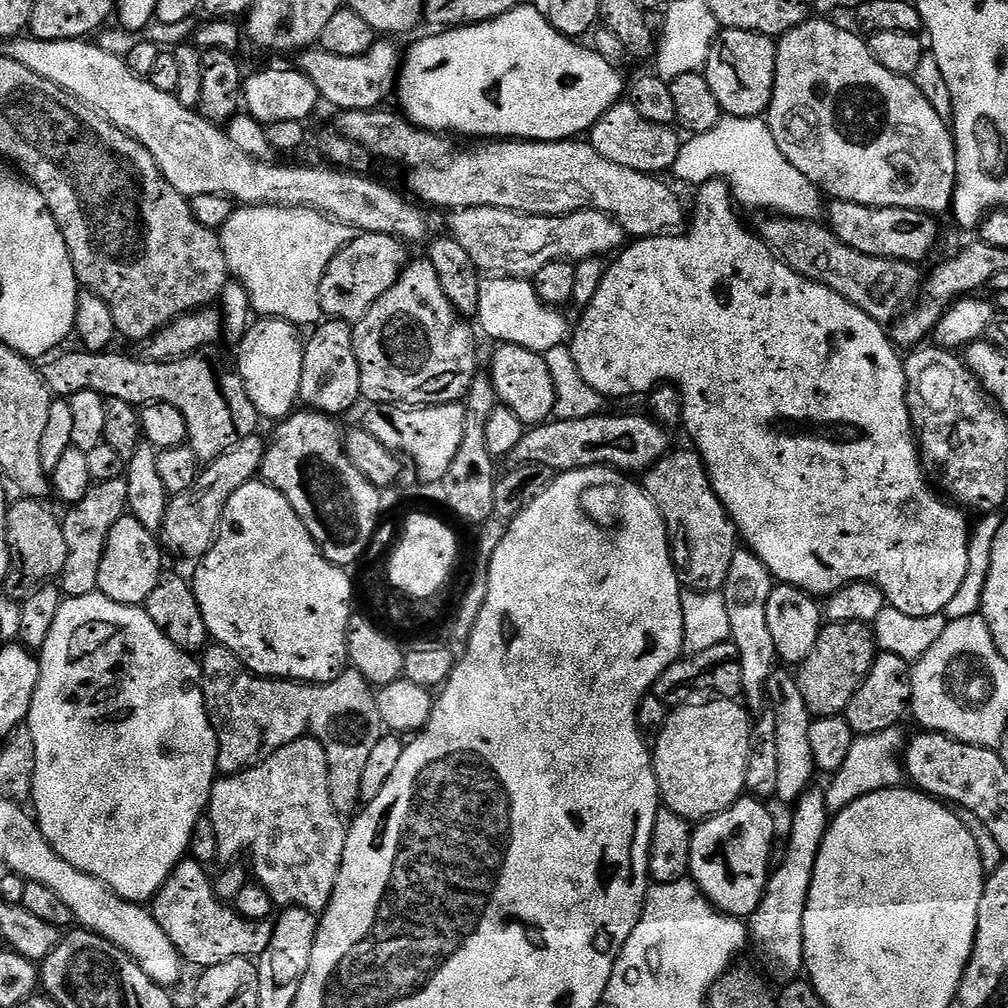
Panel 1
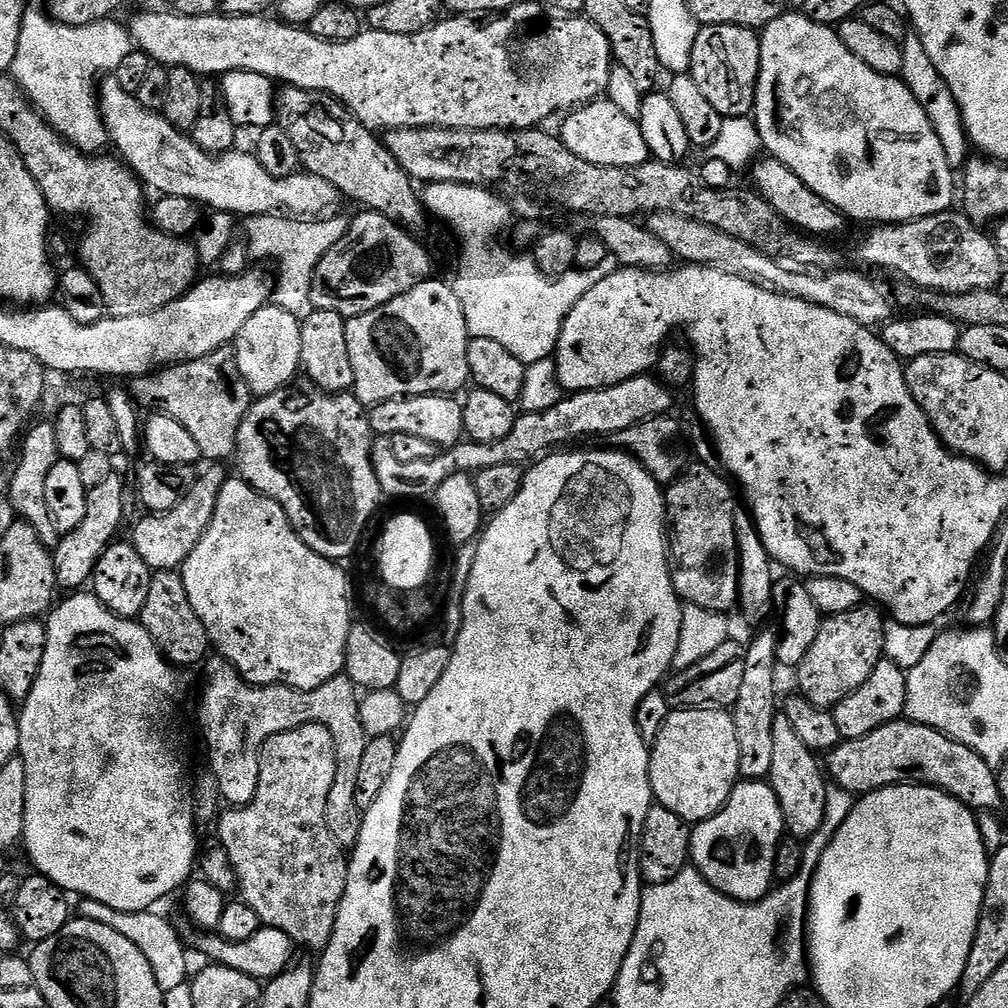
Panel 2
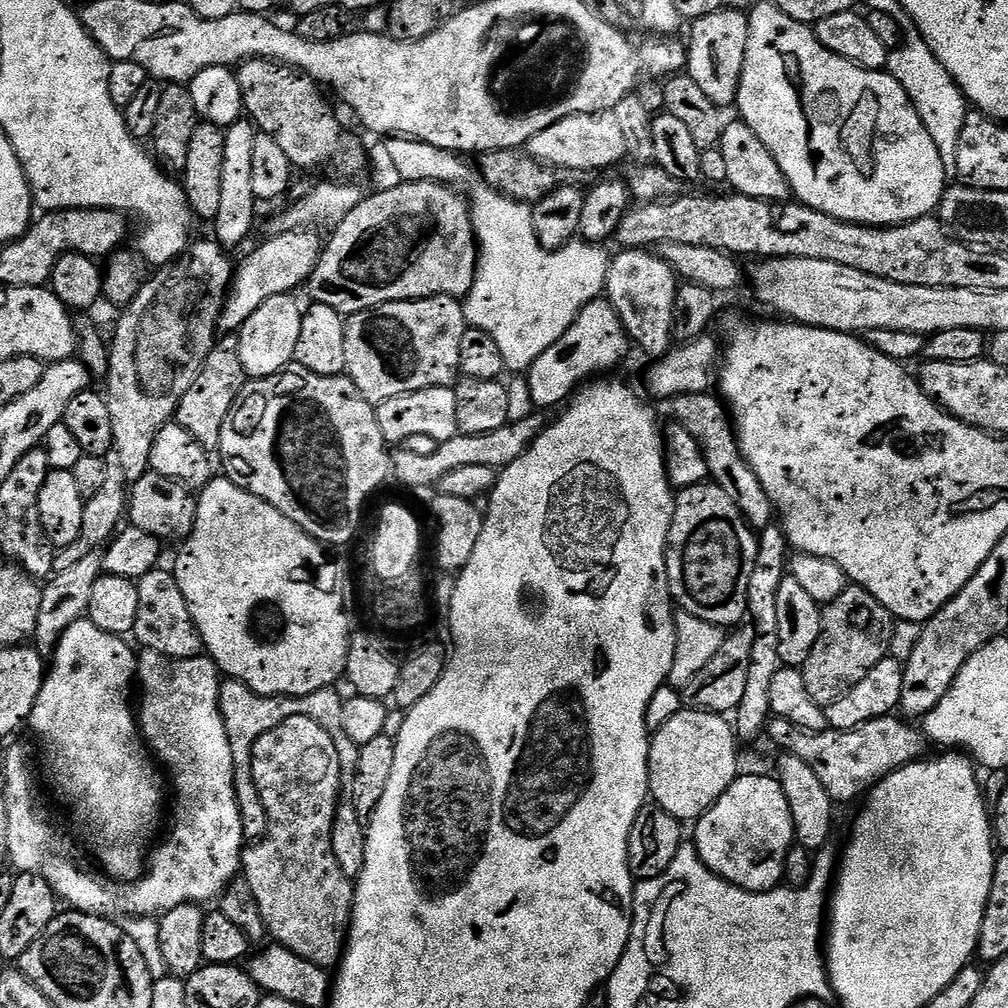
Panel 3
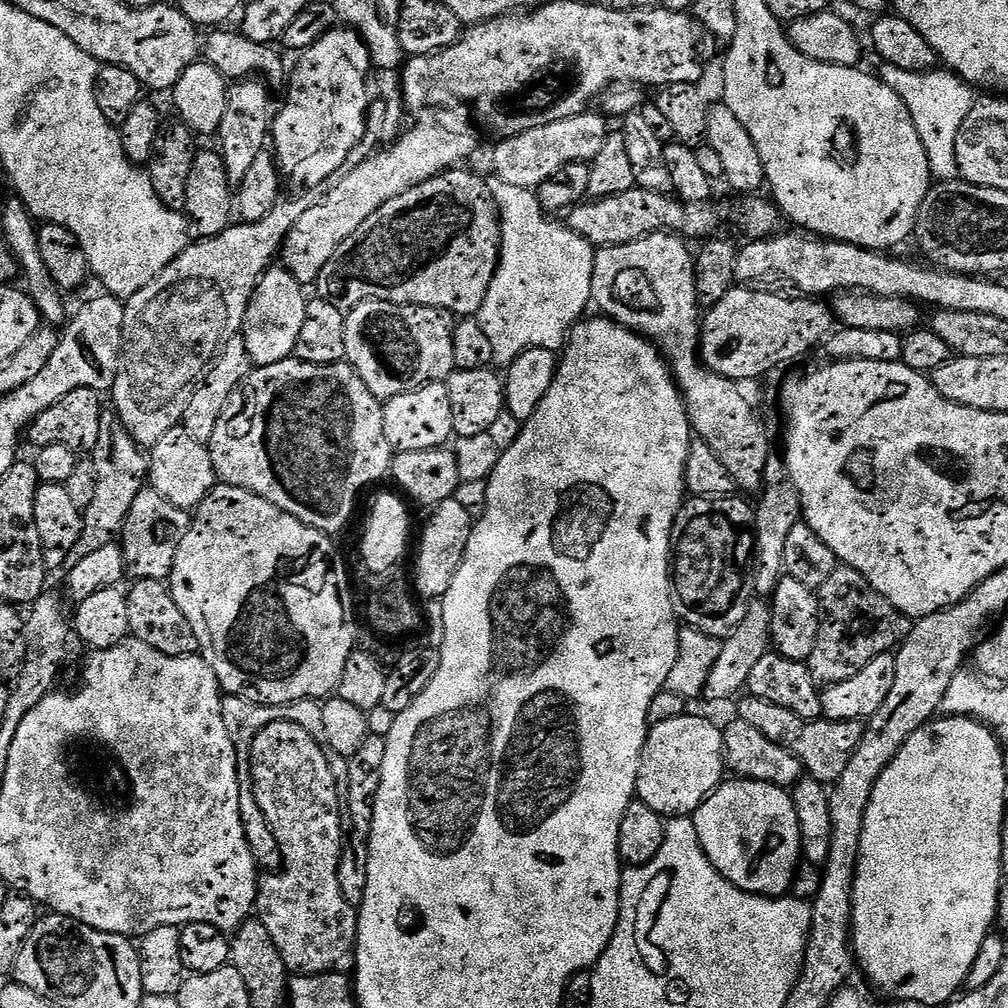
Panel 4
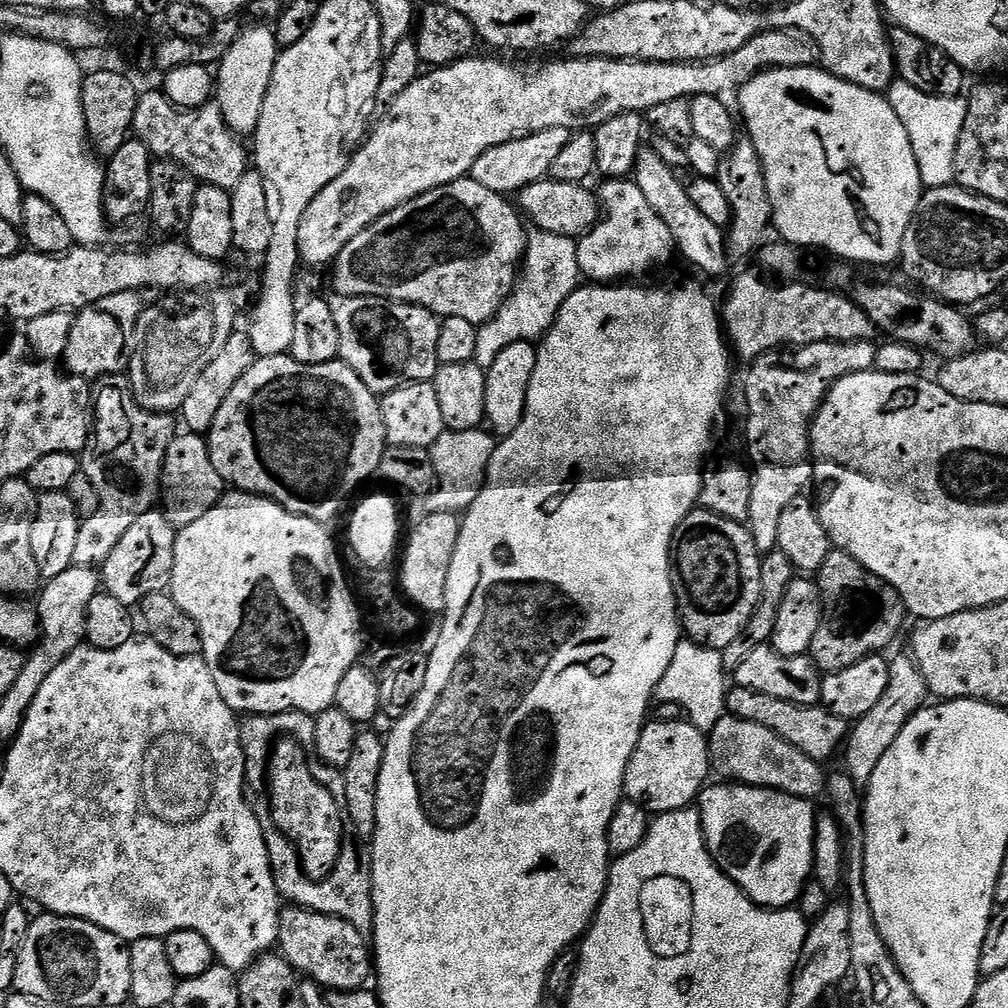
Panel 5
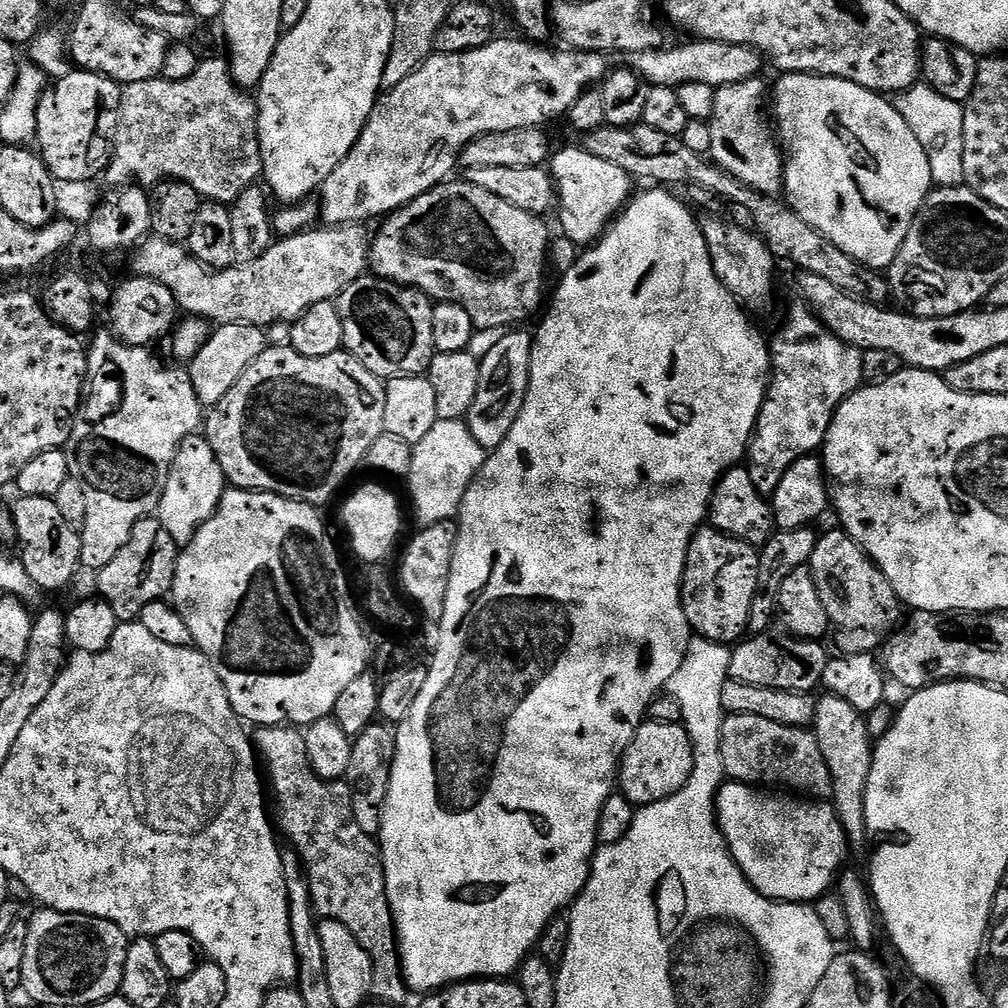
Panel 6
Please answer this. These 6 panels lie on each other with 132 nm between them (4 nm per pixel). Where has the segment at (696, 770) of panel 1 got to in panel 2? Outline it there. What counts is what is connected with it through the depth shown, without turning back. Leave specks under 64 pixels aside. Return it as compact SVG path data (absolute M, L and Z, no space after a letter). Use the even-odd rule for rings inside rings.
M678 708L669 711L666 722L648 753L648 777L657 805L685 820L689 826L701 824L724 807L738 781L738 734L734 734L731 711L722 708Z

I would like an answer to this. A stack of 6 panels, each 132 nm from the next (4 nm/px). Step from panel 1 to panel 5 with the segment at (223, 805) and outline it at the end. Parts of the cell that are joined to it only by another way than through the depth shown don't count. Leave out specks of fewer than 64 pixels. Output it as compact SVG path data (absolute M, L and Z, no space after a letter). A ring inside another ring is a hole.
M281 738L272 746L270 759L266 764L268 767L268 792L272 795L270 818L278 826L282 835L296 848L296 853L300 855L300 867L303 868L304 874L311 880L319 882L335 870L336 864L340 860L340 852L346 843L346 835L344 836L346 820L342 815L341 801L337 797L335 800L331 790L312 773L312 768L308 765L308 756L304 753L303 746L296 740L299 739ZM288 906L281 911L278 948L301 977L318 981L325 990L354 992L363 989L368 975L371 977L374 972L365 933L337 916L318 914L308 908Z

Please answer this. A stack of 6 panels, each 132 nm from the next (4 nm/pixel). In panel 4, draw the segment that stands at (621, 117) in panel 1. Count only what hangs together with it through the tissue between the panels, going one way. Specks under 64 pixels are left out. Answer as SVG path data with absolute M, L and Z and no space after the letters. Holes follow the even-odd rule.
M589 110L574 118L550 122L550 126L534 126L534 130L501 139L501 144L492 152L495 179L510 182L510 186L536 190L557 176L566 165L591 162L598 154L602 154L602 146L606 146L606 138L610 134L609 121L597 112Z

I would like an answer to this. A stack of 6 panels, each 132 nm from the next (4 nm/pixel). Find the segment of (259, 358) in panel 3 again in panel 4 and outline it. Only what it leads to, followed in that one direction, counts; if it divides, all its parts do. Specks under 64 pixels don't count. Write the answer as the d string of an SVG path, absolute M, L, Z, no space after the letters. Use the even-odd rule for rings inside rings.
M273 266L264 273L255 288L251 302L248 303L242 329L247 353L250 354L253 365L257 367L274 365L276 362L289 359L295 353L308 308L304 292L303 285L299 284L283 266Z

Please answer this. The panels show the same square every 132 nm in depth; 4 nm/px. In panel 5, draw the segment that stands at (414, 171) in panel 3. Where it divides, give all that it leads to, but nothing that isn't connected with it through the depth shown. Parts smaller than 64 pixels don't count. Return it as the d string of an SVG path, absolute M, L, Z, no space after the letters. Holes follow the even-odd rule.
M539 230L533 233L528 236L522 271L512 295L497 312L496 317L480 328L476 360L481 365L492 364L514 342L536 342L547 336L566 298L570 298L570 294L575 292L581 283L576 240Z

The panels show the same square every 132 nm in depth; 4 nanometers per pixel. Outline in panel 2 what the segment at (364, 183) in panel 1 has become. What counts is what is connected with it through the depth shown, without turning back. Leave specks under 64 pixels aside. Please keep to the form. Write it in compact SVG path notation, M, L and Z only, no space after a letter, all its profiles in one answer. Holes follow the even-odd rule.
M115 78L99 81L98 103L111 147L116 147L120 151L117 152L119 159L160 196L190 198L205 209L230 212L236 218L273 214L324 218L335 213L336 203L341 203L340 191L330 186L326 178L318 178L303 170L290 176L275 177L251 151L203 152L191 135L178 131L160 112L146 110L133 93L118 86Z

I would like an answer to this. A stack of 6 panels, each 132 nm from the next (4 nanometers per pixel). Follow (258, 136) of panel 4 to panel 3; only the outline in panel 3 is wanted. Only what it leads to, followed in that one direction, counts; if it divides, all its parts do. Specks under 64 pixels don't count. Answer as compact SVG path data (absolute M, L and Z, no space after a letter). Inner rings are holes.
M242 118L237 124L231 124L224 133L226 150L222 164L222 195L214 221L214 239L226 250L233 250L232 248L238 247L239 244L246 243L252 227L256 224L258 201L253 189L253 159L257 133L256 125L247 118Z

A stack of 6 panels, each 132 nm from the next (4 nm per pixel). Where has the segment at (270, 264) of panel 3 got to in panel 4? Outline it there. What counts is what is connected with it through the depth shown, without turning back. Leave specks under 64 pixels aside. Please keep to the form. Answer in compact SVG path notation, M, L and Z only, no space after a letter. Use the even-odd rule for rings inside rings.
M448 116L445 120L424 120L417 128L410 129L397 144L390 144L362 162L358 170L350 170L350 174L346 174L346 178L338 182L338 186L334 186L334 190L330 190L322 202L308 208L306 214L294 222L284 240L282 264L299 284L315 285L322 266L330 262L334 250L338 250L338 246L342 246L342 242L346 242L346 238L350 238L350 234L354 234L354 230L358 230L358 226L362 226L362 222L366 222L366 218L370 218L378 206L386 206L390 198L406 194L406 190L441 172L461 167L465 163L463 160L475 154L480 140L466 121Z

